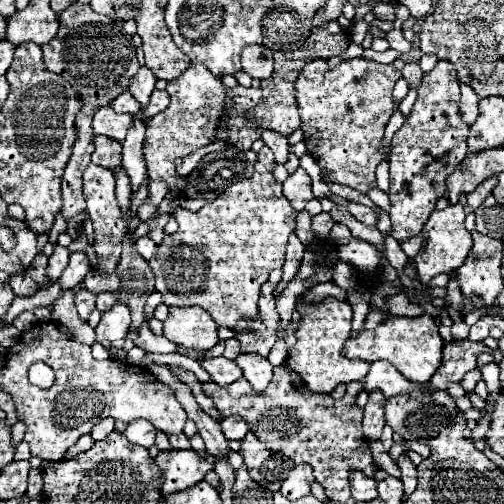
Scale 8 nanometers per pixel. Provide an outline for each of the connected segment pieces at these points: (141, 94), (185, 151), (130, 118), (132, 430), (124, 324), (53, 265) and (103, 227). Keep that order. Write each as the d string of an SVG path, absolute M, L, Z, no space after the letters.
M140 67L138 73L132 77L130 83L130 91L132 95L140 101L140 105L144 107L148 103L148 97L152 95L152 91L156 89L156 75L148 69L148 67Z
M192 63L178 79L170 81L166 91L172 101L162 113L154 115L148 121L146 139L144 139L144 157L148 167L148 179L166 181L170 191L178 189L182 193L188 185L188 177L176 175L174 159L186 157L216 139L216 131L224 117L228 91L224 89L222 81L214 77L206 69L206 65L200 65L200 63Z
M106 105L96 111L92 119L92 129L94 129L94 135L106 135L106 137L114 137L116 141L124 141L126 131L132 123L134 123L134 115L130 113L120 115L110 105Z
M132 421L132 425L126 427L124 437L134 443L134 445L142 445L146 449L150 449L154 445L154 437L156 437L156 429L152 423L148 421Z
M116 303L112 309L102 313L102 319L96 327L96 343L124 339L130 325L130 309L124 303Z
M56 245L54 247L54 253L50 257L50 267L48 267L48 279L52 279L56 283L56 277L60 277L60 273L66 269L68 265L68 257L70 257L70 249L68 247L62 247L62 245Z
M90 163L82 179L84 179L84 197L88 203L86 211L94 223L94 251L98 255L98 271L112 271L120 261L120 251L122 251L120 243L128 231L114 195L114 173L106 167Z

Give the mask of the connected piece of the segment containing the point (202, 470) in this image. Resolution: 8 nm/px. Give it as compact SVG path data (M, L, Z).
M170 451L160 453L156 457L156 465L160 467L160 495L166 497L170 493L178 493L190 489L204 475L214 469L212 463L206 463L194 451Z

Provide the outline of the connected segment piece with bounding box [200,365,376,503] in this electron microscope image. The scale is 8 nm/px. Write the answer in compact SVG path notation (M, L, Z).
M274 367L274 379L266 391L254 393L248 381L238 379L228 387L220 387L212 381L200 383L202 391L214 399L216 409L224 415L242 415L248 421L250 431L270 447L274 453L290 457L294 463L308 463L314 469L316 481L324 487L328 499L346 503L350 497L350 477L354 471L362 471L372 477L376 465L372 461L368 443L362 435L362 409L356 405L356 395L362 391L362 383L350 383L346 395L334 401L330 395L312 393L306 385L292 385L288 367Z

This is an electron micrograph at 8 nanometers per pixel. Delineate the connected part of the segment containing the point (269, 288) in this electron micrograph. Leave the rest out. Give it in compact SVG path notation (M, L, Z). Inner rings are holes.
M266 283L262 287L262 299L260 299L260 315L256 321L256 329L252 333L240 333L236 339L242 343L242 353L254 351L260 355L268 355L272 345L276 343L276 329L278 329L278 311L274 305L274 285Z

